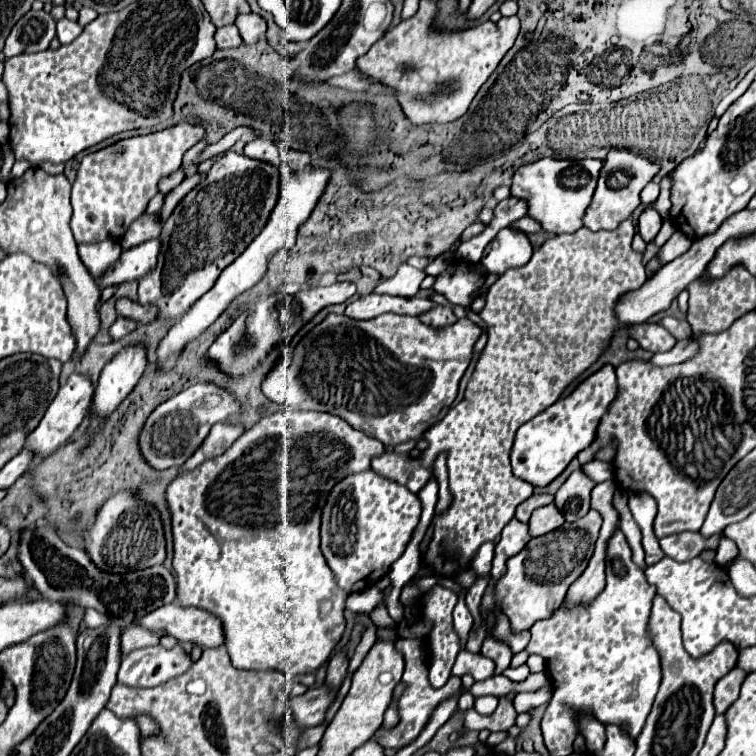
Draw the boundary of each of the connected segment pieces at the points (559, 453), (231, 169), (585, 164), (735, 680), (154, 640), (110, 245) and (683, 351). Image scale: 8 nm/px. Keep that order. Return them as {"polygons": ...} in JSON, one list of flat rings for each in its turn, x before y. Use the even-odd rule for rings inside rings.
{"polygons":[[[604,364,598,372,582,380,570,396,554,402,542,414,526,422,518,432,512,446,512,470,518,478,528,480,534,486,550,484,570,460,584,448,588,448,598,432,598,424,608,414,610,404,618,398,618,380,612,364]],[[232,150,216,158,208,178,192,188,174,208,162,228,162,252,158,266,140,278,140,304,158,308,158,318,178,320,204,292,208,292,220,272,232,264,248,244,262,232,280,196,280,168,262,160,252,160]],[[540,158,538,162,520,166,512,178,512,196,524,198,528,202,528,214,536,218,542,228,550,234,576,232,582,226,584,212,594,194,602,160,556,160]],[[732,668,724,678,718,680,716,688,714,688,714,708,716,714,722,714,728,710,728,706,736,700,736,696,740,694,740,686,746,678,746,672,742,668]],[[130,626,128,630,122,632,120,636,120,648,122,648,122,654,128,654,132,650,138,650,138,648,144,648,144,646,154,646,158,644,162,634,156,634,156,632,148,632,140,626]],[[104,240,98,244,80,244,78,254,84,266,90,270,90,274,94,278,100,278,116,264,116,260,122,254,122,248,114,240]],[[688,338,688,340,676,342,676,346,670,352,654,354,648,362,654,364,654,366,670,366,670,364,678,364,678,362,688,360,694,352,696,352,696,340,694,338]]]}

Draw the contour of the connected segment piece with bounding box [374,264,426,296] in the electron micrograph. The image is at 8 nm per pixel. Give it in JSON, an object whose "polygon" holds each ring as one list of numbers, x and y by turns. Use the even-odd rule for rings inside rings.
{"polygon":[[404,264,390,280,380,282,374,292,378,294,398,294,398,296,414,296,420,288,420,282,426,278,422,270,416,270,408,264]]}

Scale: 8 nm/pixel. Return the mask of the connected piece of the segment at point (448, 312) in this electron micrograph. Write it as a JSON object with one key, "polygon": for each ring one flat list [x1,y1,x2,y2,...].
{"polygon":[[436,306,436,308,432,308,430,312,426,312,424,316,420,316,420,322,422,322,422,324,428,324,428,326,432,326,432,328,444,328,444,326,456,322,456,320,458,320,458,318,454,316,452,308,444,308,444,306]]}

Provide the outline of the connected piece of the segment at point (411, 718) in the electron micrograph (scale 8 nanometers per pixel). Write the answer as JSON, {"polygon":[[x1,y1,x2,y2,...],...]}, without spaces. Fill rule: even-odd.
{"polygon":[[398,638,398,640,394,642,394,646,396,646,398,652,404,654,406,668,404,668,402,680,408,684,408,688,404,690,404,694,402,694,402,698,400,698,400,702,398,702,398,712,400,712,400,722,398,722,398,726,392,728,392,730,388,730,388,732,378,730,378,732,374,734,374,738,376,738,384,748,396,748,396,750,400,750,400,748,408,746,412,740,416,740,416,736,424,730,424,724,428,724,428,716,432,716,432,712,438,708,440,702,452,698,452,696,456,696,456,694,460,696,460,694,466,692,466,690,464,690,464,686,462,686,462,678,460,678,460,676,452,676,452,678,446,682,446,686,442,686,442,688,438,688,438,690,431,687,427,673,426,646,422,644,422,640,418,640,418,638]]}

